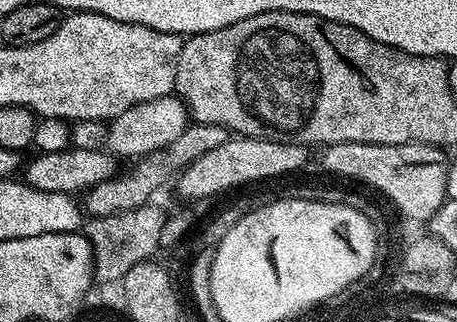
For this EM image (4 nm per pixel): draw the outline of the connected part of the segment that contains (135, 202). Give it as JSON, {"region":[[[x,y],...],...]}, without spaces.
{"region":[[[191,121],[184,128],[184,132],[180,132],[180,136],[176,136],[176,140],[172,140],[172,144],[168,144],[162,150],[146,154],[133,164],[127,165],[130,167],[123,174],[122,171],[115,172],[108,180],[85,191],[85,213],[92,218],[107,218],[113,214],[123,214],[147,205],[153,199],[150,197],[169,180],[170,174],[171,178],[177,175],[187,166],[191,166],[200,156],[204,156],[204,152],[212,152],[215,148],[220,148],[220,144],[224,144],[230,137],[232,137],[230,131],[223,126]]]}

